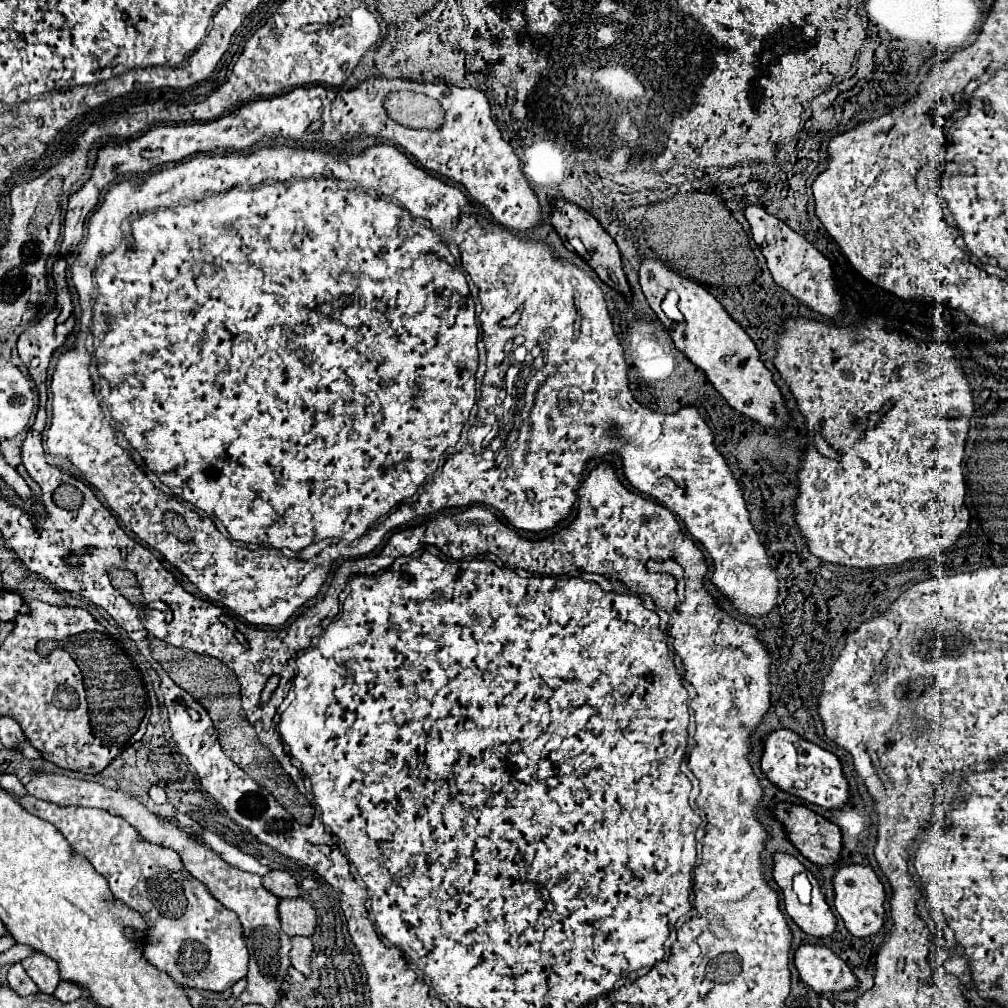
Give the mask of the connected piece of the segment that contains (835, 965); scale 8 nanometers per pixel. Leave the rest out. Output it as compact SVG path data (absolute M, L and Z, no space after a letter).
M803 944L795 952L795 966L801 980L817 994L855 990L855 974L827 946Z

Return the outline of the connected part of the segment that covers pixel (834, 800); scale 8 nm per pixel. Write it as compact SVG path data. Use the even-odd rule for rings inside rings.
M775 730L765 740L765 752L761 756L761 768L765 770L767 778L777 784L781 790L791 792L807 802L819 804L823 808L839 810L849 804L849 782L841 770L841 762L829 750L807 742L799 734L791 730Z

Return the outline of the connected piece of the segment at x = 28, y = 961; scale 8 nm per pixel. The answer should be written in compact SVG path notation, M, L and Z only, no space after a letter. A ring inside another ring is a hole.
M33 954L33 956L25 958L21 964L23 964L25 972L33 978L33 982L39 986L39 990L43 994L53 994L55 992L61 978L59 978L57 964L49 956Z

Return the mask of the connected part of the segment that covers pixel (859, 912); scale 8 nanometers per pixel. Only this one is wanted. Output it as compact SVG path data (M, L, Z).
M851 864L851 866L839 868L833 878L833 888L835 888L835 908L845 922L845 928L853 936L867 938L867 936L877 934L883 928L883 924L885 924L885 906L883 906L885 888L871 866Z

